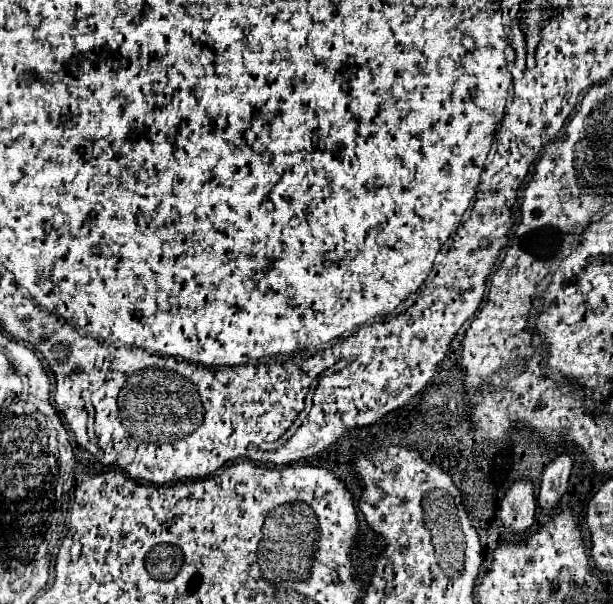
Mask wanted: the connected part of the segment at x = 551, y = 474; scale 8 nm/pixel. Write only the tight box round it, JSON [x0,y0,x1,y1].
[538,452,572,510]

